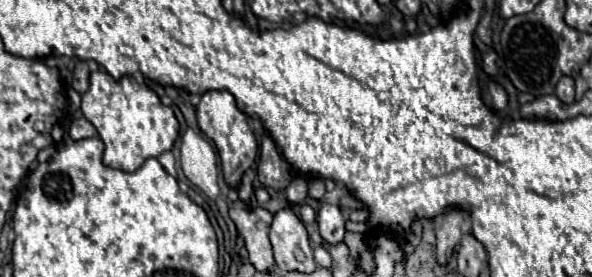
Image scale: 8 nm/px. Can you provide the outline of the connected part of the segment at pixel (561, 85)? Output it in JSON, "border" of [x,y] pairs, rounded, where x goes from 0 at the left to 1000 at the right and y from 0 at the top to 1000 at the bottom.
{"border":[[[949,278],[943,292],[943,307],[939,307],[939,350],[949,372],[956,372],[956,379],[970,372],[970,285],[966,278]]]}

